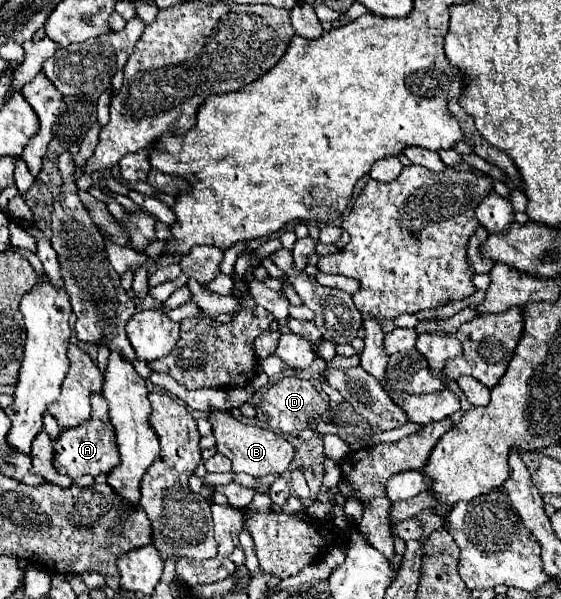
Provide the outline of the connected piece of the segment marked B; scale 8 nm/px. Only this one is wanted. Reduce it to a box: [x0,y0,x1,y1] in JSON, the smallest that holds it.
[208,411,294,477]

